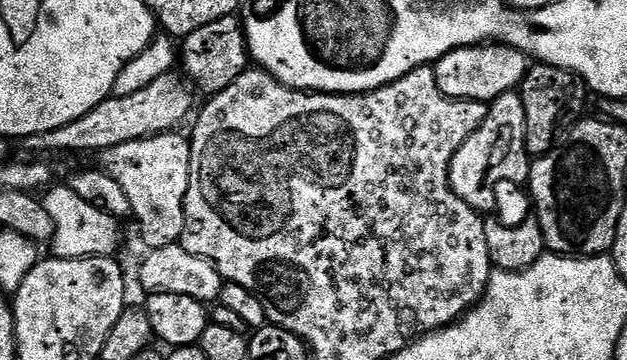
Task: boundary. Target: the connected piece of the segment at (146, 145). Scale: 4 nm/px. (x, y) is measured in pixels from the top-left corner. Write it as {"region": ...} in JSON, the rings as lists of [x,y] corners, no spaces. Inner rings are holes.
{"region":[[[165,132],[154,134],[150,138],[134,140],[126,144],[118,144],[114,148],[103,151],[99,155],[99,165],[108,175],[118,180],[122,192],[126,192],[126,200],[130,200],[130,208],[134,218],[140,221],[140,238],[145,242],[148,250],[157,250],[167,246],[177,245],[186,224],[186,212],[184,201],[190,184],[190,156],[192,155],[192,143],[180,132]]]}

